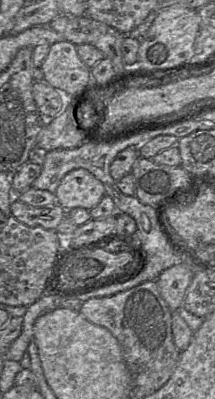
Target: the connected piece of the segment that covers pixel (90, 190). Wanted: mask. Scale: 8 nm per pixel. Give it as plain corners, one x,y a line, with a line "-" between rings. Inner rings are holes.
79,168
63,177
54,194
66,211
78,207
90,211
105,196
105,187
88,170

